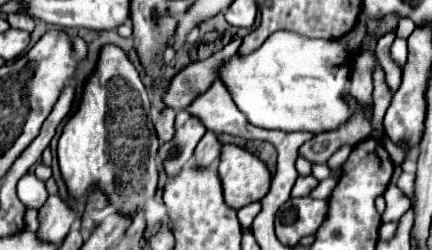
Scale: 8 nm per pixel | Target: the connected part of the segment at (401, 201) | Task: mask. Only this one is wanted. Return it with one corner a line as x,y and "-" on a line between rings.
389,186
383,196
387,200
387,206
385,206
385,212
383,212
383,222
399,220
411,206
409,198
405,194
401,194
401,190
397,186

